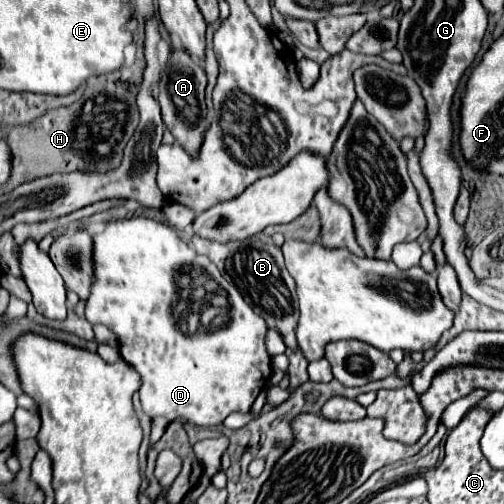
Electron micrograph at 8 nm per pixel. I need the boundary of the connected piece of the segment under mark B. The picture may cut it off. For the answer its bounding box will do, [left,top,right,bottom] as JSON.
[191,237,299,349]

